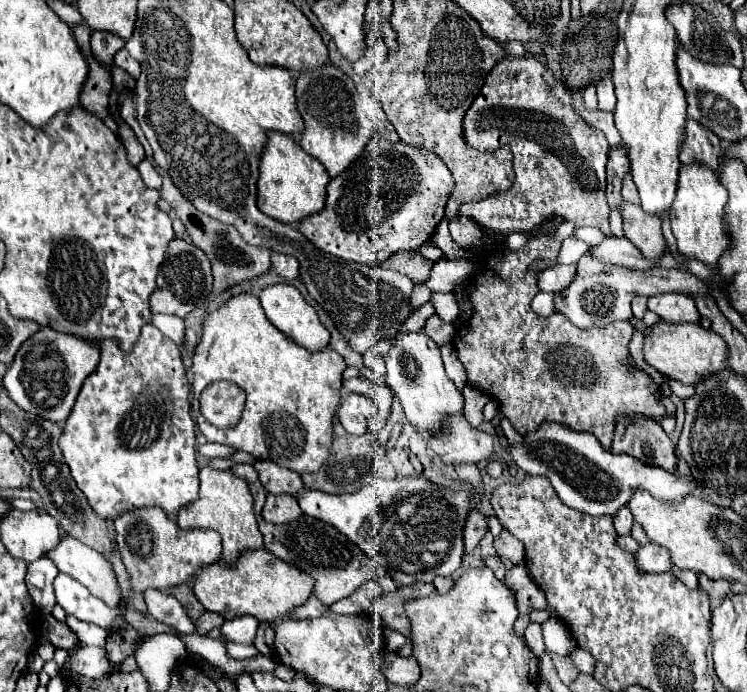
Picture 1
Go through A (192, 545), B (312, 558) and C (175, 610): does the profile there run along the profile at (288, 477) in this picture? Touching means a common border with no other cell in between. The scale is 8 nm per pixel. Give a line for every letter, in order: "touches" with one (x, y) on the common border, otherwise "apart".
A: apart
B: touches (258, 478)
C: apart

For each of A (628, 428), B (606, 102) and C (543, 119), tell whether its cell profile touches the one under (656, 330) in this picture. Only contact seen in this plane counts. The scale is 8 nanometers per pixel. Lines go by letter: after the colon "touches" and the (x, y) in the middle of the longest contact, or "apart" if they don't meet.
A: apart
B: apart
C: apart

